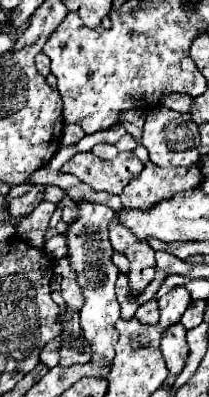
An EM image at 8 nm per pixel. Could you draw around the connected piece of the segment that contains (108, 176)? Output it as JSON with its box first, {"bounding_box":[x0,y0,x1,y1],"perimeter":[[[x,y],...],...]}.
{"bounding_box":[62,151,144,195],"perimeter":[[[92,151],[78,153],[72,157],[64,167],[62,173],[76,175],[80,181],[88,183],[94,191],[106,191],[112,195],[120,195],[122,189],[130,183],[134,175],[144,169],[140,159],[130,153],[122,151],[112,161],[102,161]]]}

